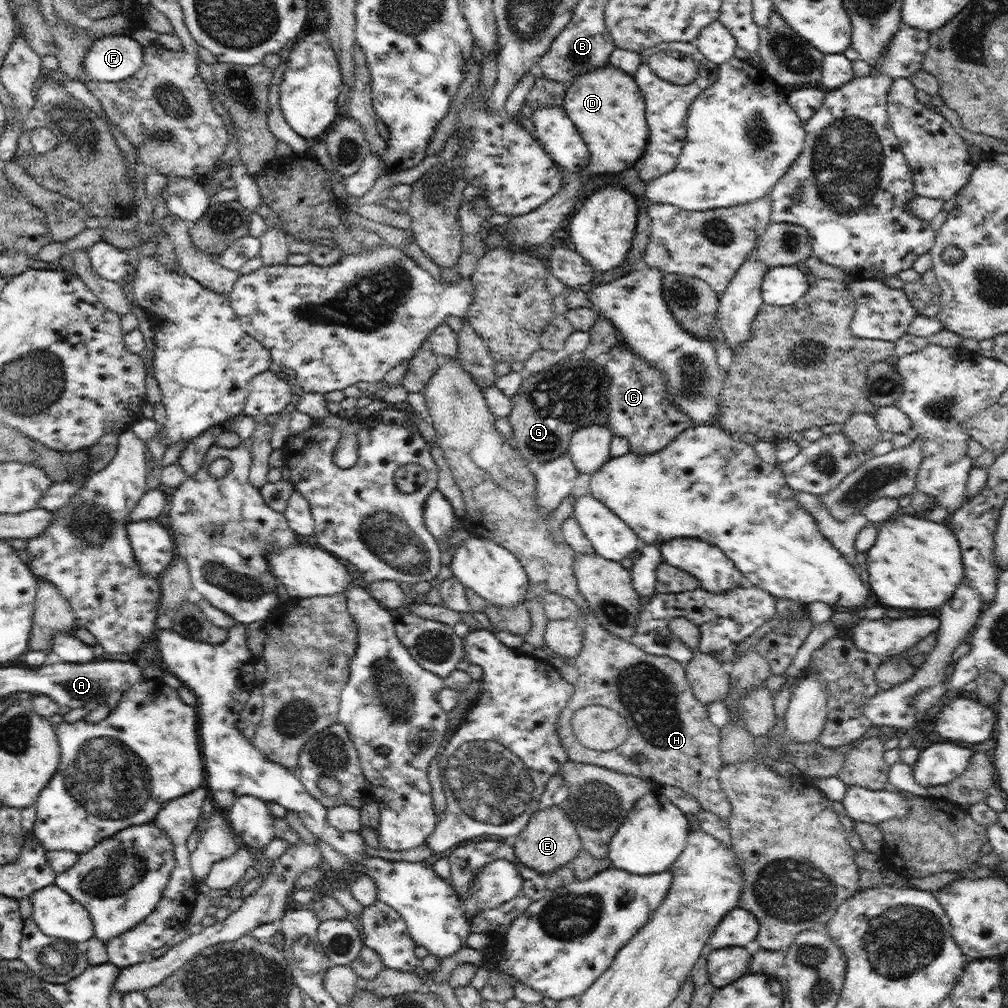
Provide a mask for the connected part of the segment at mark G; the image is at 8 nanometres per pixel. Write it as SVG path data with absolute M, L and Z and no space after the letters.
M565 355L555 362L547 370L525 375L525 380L520 390L511 398L512 412L509 422L514 434L513 448L524 460L535 459L540 463L554 460L564 453L569 453L568 447L574 431L588 425L608 424L608 387L609 377L606 370L594 360L588 360L586 356Z

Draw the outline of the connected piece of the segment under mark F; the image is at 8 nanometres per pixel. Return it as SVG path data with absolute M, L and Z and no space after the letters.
M109 35L92 43L83 72L90 79L118 82L131 77L143 63L143 46L131 36Z

